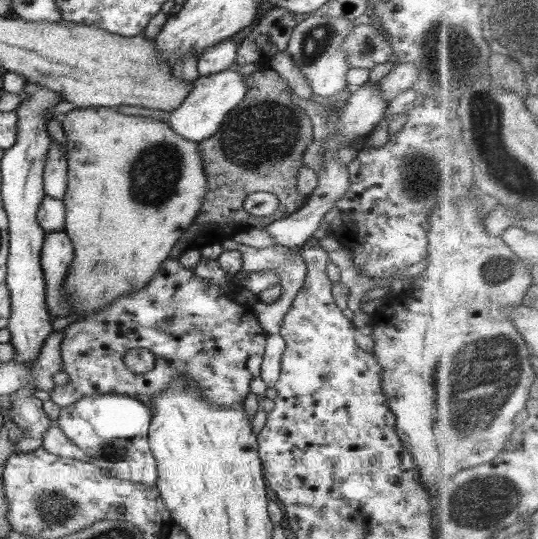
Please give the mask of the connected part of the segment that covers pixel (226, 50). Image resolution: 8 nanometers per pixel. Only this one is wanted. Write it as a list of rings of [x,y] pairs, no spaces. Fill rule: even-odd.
[[[225,40],[221,44],[211,46],[197,58],[197,68],[200,76],[219,74],[235,66],[237,59],[237,41]]]

